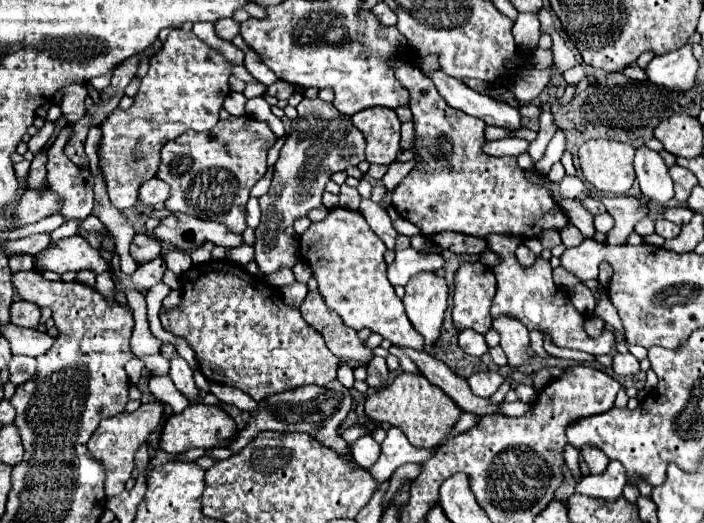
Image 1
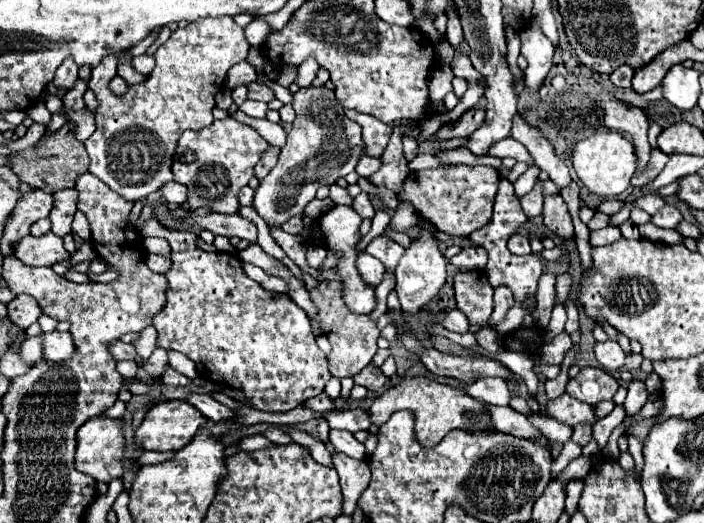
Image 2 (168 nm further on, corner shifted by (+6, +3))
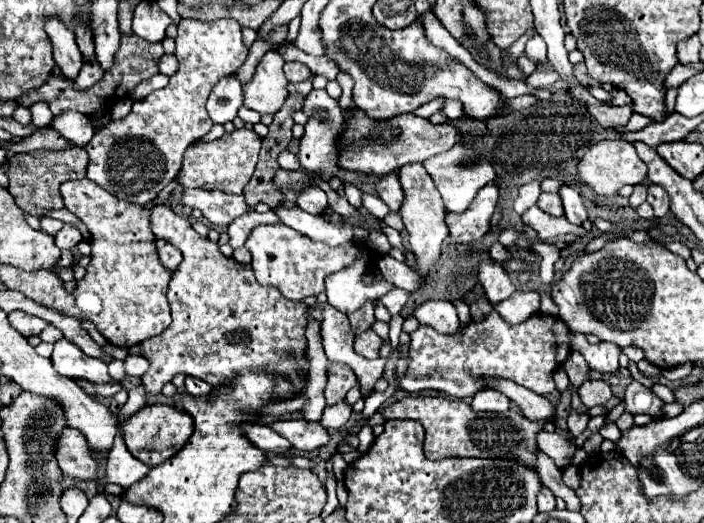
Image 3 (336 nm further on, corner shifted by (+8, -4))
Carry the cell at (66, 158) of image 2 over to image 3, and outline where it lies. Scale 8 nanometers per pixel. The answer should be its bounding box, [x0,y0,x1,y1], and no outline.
[2,146,88,216]

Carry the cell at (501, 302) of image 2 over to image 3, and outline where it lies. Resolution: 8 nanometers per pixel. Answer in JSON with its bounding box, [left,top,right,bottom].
[478,262,516,304]

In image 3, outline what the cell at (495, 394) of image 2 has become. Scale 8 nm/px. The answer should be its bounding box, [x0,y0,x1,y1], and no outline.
[470,388,510,412]

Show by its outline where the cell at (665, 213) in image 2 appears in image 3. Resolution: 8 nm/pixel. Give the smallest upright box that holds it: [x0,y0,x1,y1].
[648,184,670,218]

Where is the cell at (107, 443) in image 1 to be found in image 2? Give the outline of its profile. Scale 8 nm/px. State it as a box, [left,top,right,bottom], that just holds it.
[74,417,124,483]

